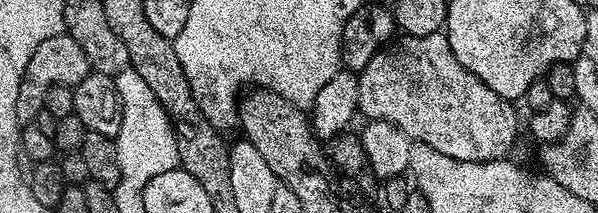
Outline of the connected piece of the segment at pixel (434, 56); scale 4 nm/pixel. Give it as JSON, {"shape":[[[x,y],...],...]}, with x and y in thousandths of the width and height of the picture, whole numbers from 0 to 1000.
{"shape":[[[739,146],[709,174],[674,160],[661,178],[625,254],[615,305],[609,305],[599,371],[599,516],[605,540],[612,535],[614,563],[647,559],[689,662],[699,667],[701,653],[707,695],[729,700],[729,718],[742,718],[742,737],[756,737],[763,756],[844,746],[866,653],[861,488],[823,437],[823,418],[816,418],[788,333],[776,324],[776,305],[763,286]]]}

